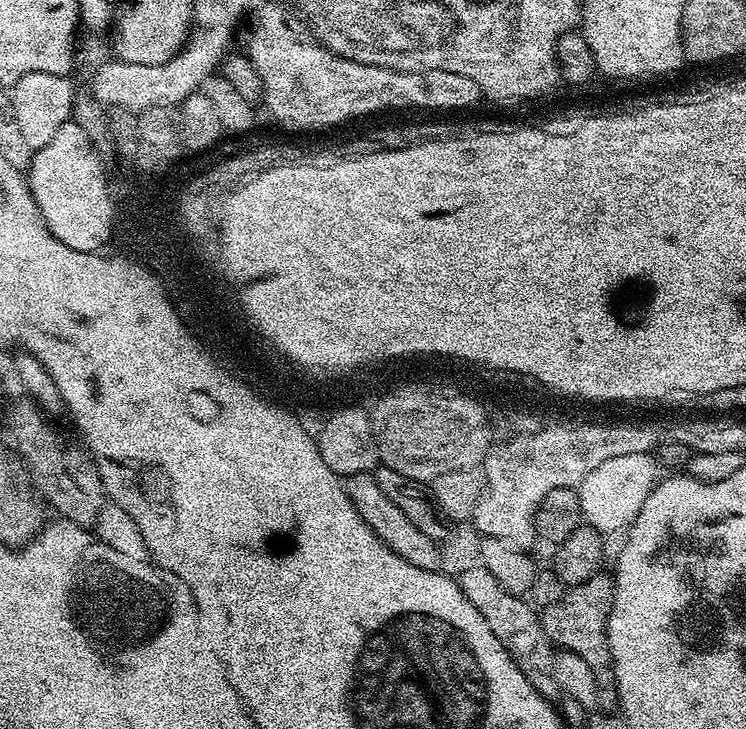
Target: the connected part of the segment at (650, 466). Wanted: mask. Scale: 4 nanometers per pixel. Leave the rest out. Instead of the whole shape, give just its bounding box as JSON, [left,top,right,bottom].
[577,453,659,534]

